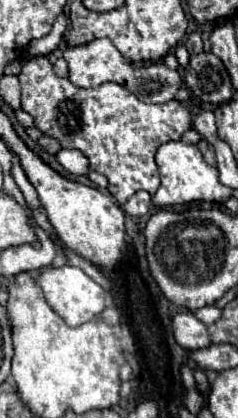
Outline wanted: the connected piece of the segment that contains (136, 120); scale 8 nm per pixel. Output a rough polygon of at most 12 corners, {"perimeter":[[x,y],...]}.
{"perimeter":[[27,60],[21,108],[81,150],[119,204],[157,192],[157,148],[193,124],[113,82],[77,88]]}

